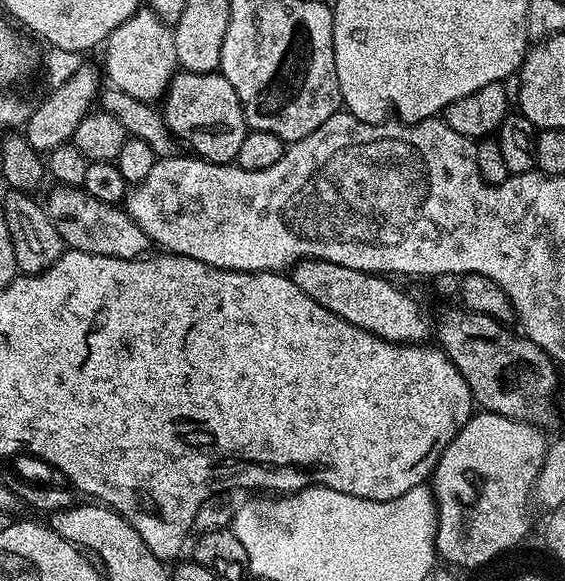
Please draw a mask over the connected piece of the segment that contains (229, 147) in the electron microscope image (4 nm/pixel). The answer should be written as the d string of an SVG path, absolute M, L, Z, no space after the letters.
M178 71L165 91L164 104L163 115L174 140L184 147L186 144L189 147L186 149L192 155L210 160L213 164L236 161L239 146L243 146L247 125L239 94L235 94L235 86L231 86L231 82L227 82L220 71L207 74Z

